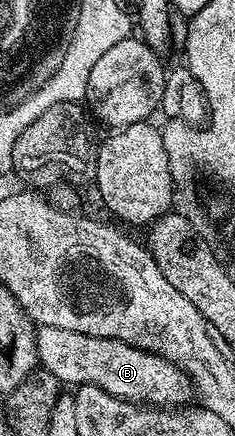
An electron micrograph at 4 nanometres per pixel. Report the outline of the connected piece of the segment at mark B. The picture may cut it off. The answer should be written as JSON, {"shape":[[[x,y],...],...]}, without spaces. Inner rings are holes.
{"shape":[[[38,326],[37,331],[36,348],[41,369],[52,372],[59,383],[71,382],[74,388],[83,384],[99,386],[112,396],[139,404],[186,404],[191,401],[192,383],[186,373],[158,354],[115,338],[68,332],[68,328]]]}

